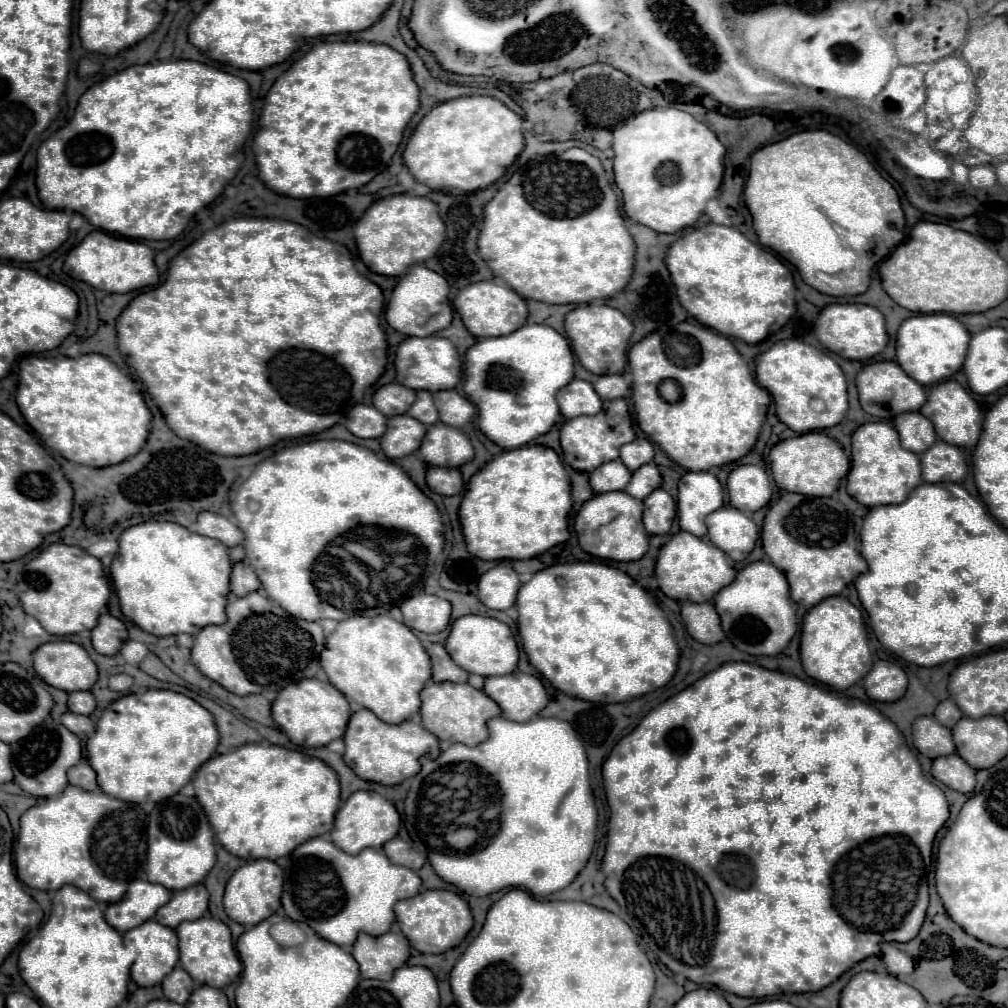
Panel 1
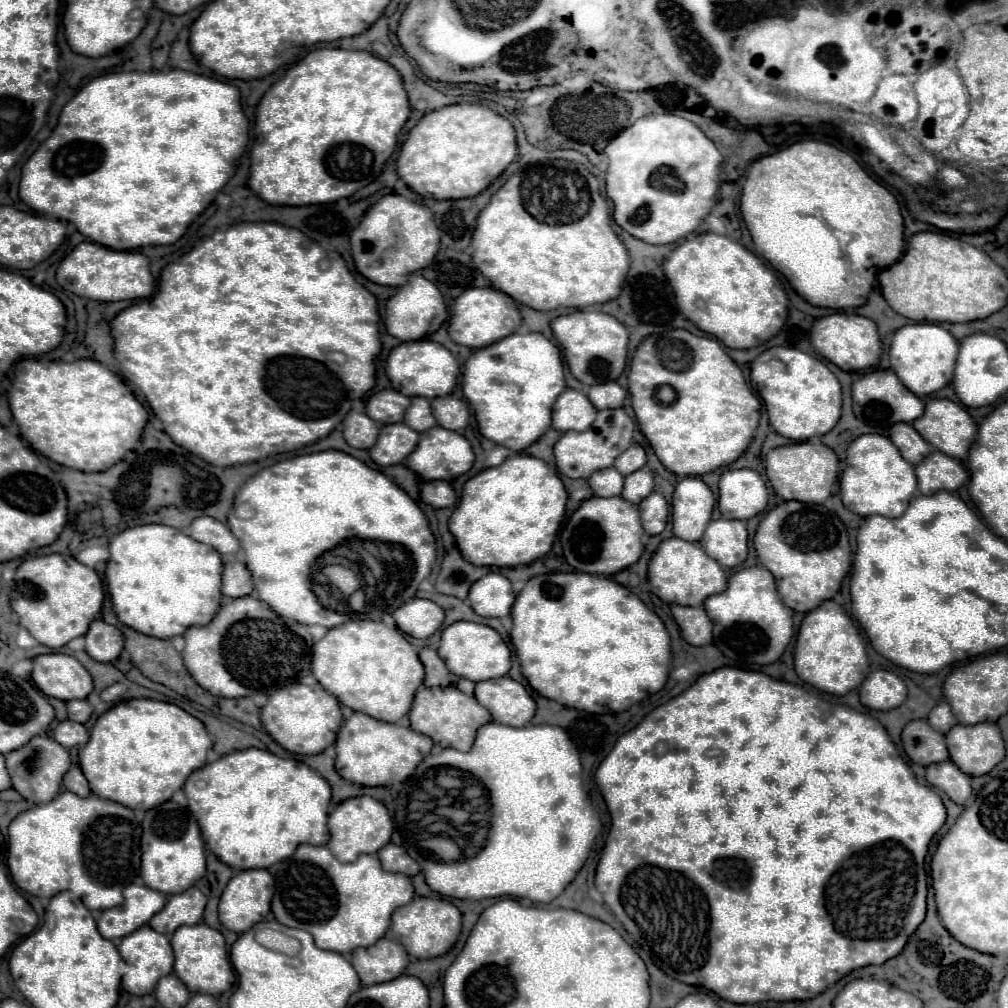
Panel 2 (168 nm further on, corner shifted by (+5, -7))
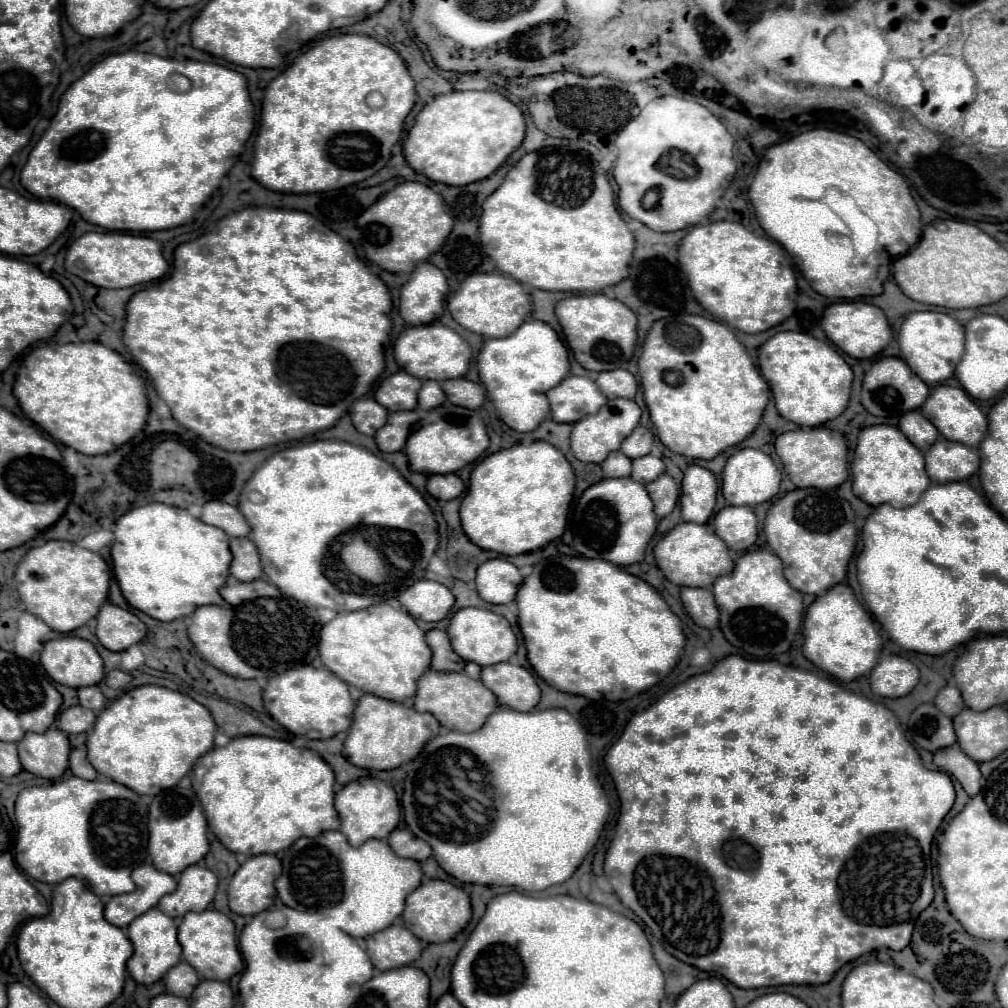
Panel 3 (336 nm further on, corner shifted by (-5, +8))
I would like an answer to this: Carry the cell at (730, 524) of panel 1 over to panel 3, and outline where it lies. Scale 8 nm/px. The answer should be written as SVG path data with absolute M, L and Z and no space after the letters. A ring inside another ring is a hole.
M723 507L715 515L715 533L729 549L745 551L757 539L757 517L751 507Z

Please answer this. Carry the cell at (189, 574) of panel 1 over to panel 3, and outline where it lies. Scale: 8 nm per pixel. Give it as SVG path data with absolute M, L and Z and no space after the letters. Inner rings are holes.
M149 503L127 511L117 521L113 533L115 533L115 543L111 547L113 571L119 581L121 593L131 607L159 621L175 621L185 615L191 615L197 607L223 605L219 589L225 585L229 577L231 551L229 551L229 537L221 529L195 519L185 509L171 507L165 503Z

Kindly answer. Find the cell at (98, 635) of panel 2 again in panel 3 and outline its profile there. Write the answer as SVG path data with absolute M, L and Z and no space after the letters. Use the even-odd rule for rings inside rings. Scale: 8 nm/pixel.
M105 603L97 615L97 639L109 651L123 651L147 635L145 623L117 605Z

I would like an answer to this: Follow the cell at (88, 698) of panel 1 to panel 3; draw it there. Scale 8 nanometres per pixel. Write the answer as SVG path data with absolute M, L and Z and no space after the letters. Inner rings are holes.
M97 685L83 687L77 693L79 693L79 705L81 707L87 707L91 711L97 711L97 709L105 707L105 697L103 697L103 693L101 693L101 689Z

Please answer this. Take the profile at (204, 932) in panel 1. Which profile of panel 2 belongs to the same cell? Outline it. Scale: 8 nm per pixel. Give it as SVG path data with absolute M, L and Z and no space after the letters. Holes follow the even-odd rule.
M207 924L181 926L171 938L173 954L175 954L175 974L189 988L189 992L205 992L211 996L219 996L235 984L235 972L227 960L225 938L219 930L209 928Z

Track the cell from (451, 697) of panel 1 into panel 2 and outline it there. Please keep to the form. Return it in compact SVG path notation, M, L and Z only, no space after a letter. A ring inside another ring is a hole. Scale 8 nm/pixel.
M421 686L415 694L415 702L411 706L409 720L411 720L411 728L415 732L429 736L435 744L441 744L443 748L451 746L451 748L457 748L459 752L467 752L473 746L477 728L483 724L489 724L491 714L473 696L467 696L453 686L449 686L449 688Z

